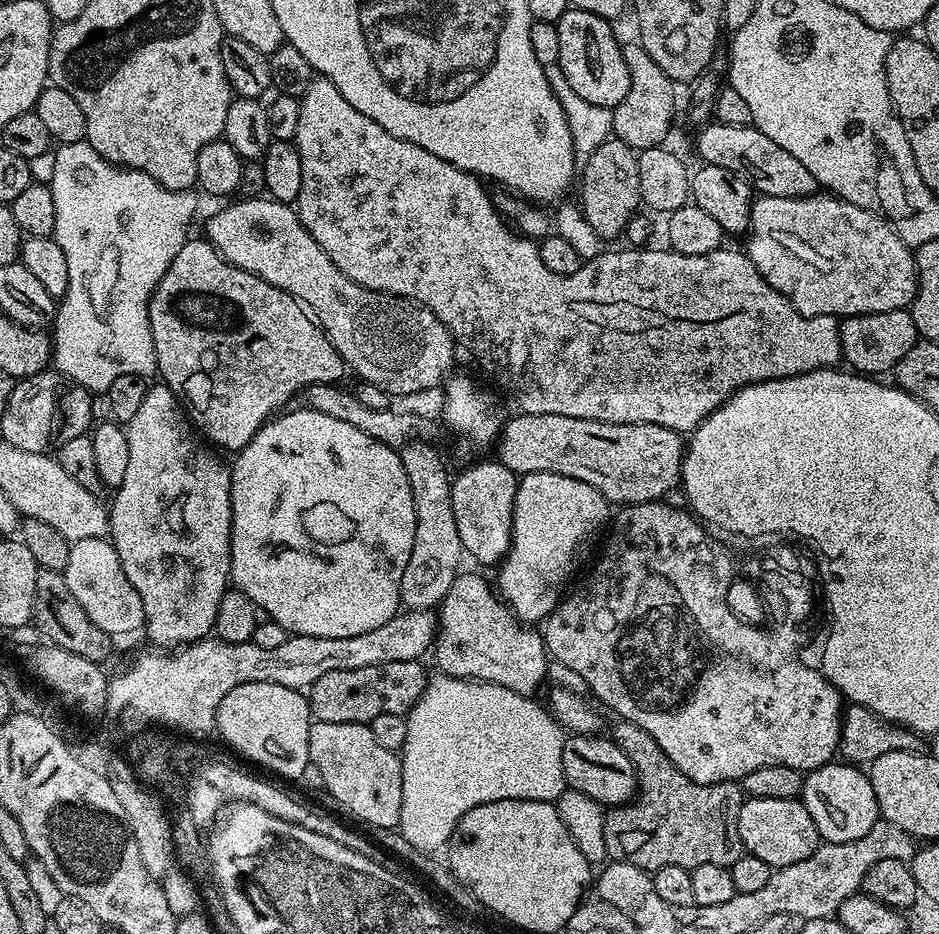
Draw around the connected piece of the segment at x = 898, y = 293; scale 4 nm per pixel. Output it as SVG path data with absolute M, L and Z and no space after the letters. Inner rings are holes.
M757 195L752 202L746 239L746 254L758 274L762 274L765 282L781 292L804 316L843 318L889 312L908 308L916 297L916 258L913 249L898 238L884 217L831 195L786 198Z

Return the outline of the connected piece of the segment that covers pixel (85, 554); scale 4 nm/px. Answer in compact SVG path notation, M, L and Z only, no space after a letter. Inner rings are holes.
M82 538L72 544L70 562L66 562L64 585L70 594L86 610L86 618L94 622L107 636L119 638L127 632L140 632L144 626L142 598L134 586L130 586L130 578L126 578L126 570L122 570L122 562L116 553L111 539Z

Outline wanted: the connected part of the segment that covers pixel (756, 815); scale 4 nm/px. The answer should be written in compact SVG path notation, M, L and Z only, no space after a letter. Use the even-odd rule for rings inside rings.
M745 799L738 814L738 834L743 851L747 855L762 858L762 862L766 862L773 870L810 858L810 854L814 854L814 850L822 843L814 826L814 818L810 818L799 799Z

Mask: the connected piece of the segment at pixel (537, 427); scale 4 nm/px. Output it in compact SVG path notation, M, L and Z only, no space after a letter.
M528 413L516 414L516 417L509 417L500 431L496 440L497 460L504 464L511 472L515 472L518 476L526 473L556 473L562 474L564 477L574 478L576 481L585 482L588 486L594 486L603 497L605 497L609 505L612 506L627 506L630 504L651 504L660 502L665 499L664 496L672 487L677 487L680 484L680 467L684 461L684 450L686 440L683 435L674 430L670 430L666 426L658 426L657 424L614 424L602 423L597 420L568 418L565 415L530 415Z

